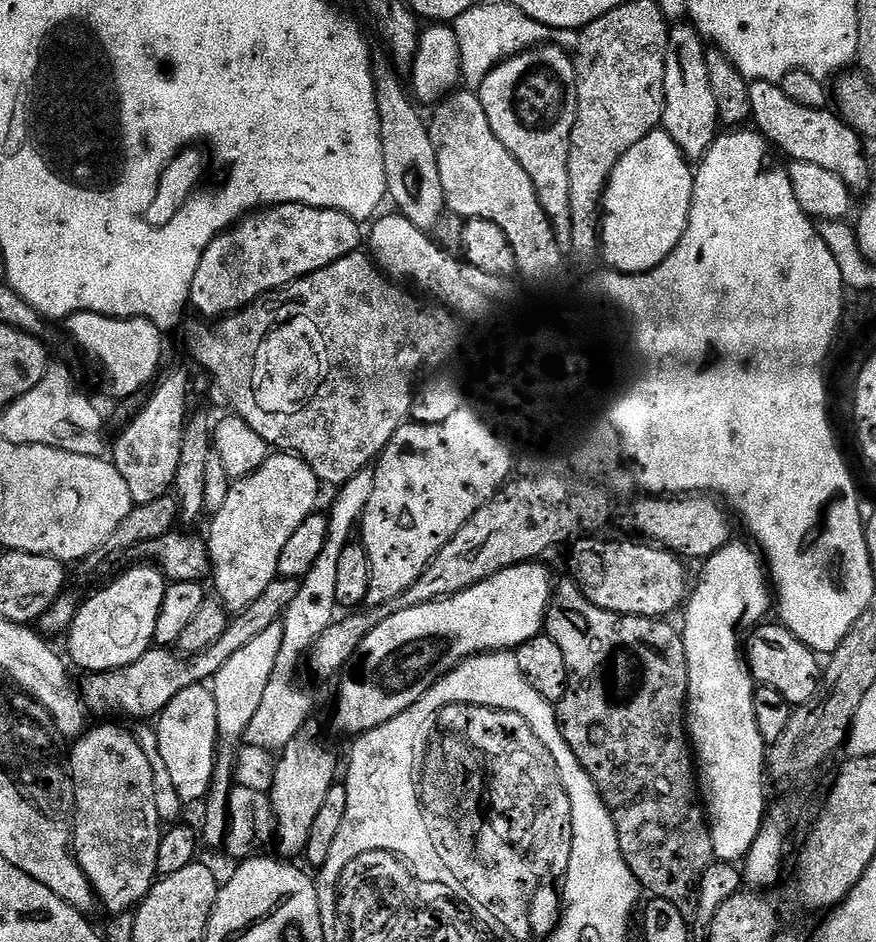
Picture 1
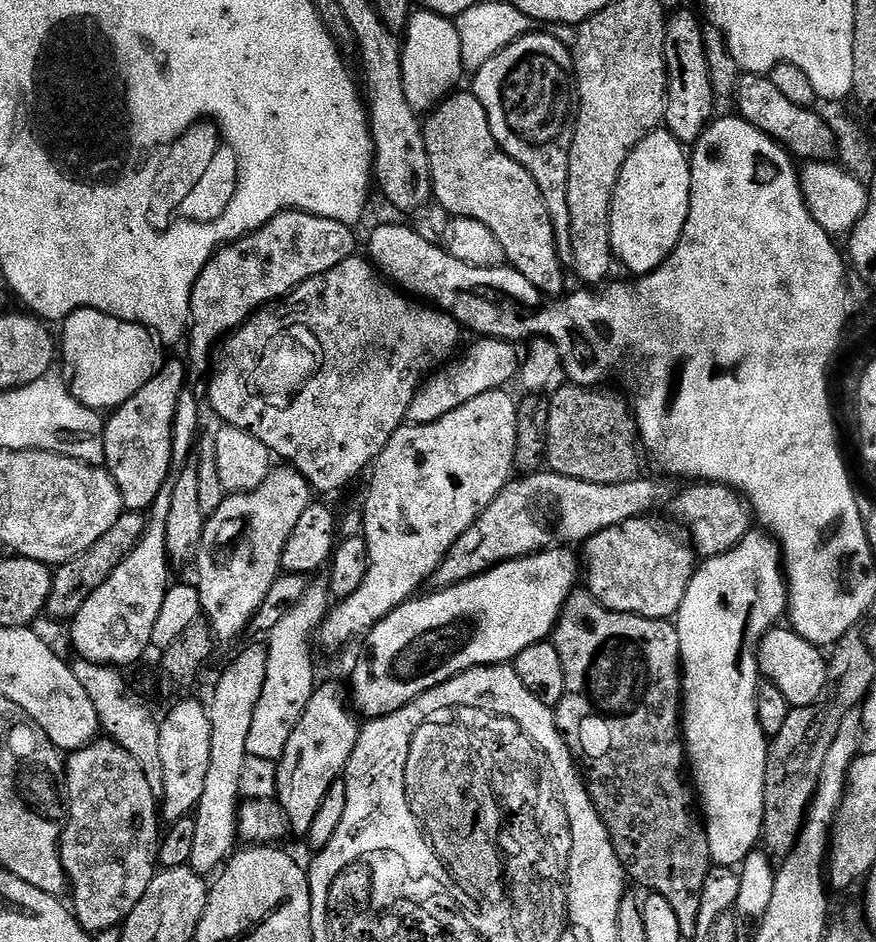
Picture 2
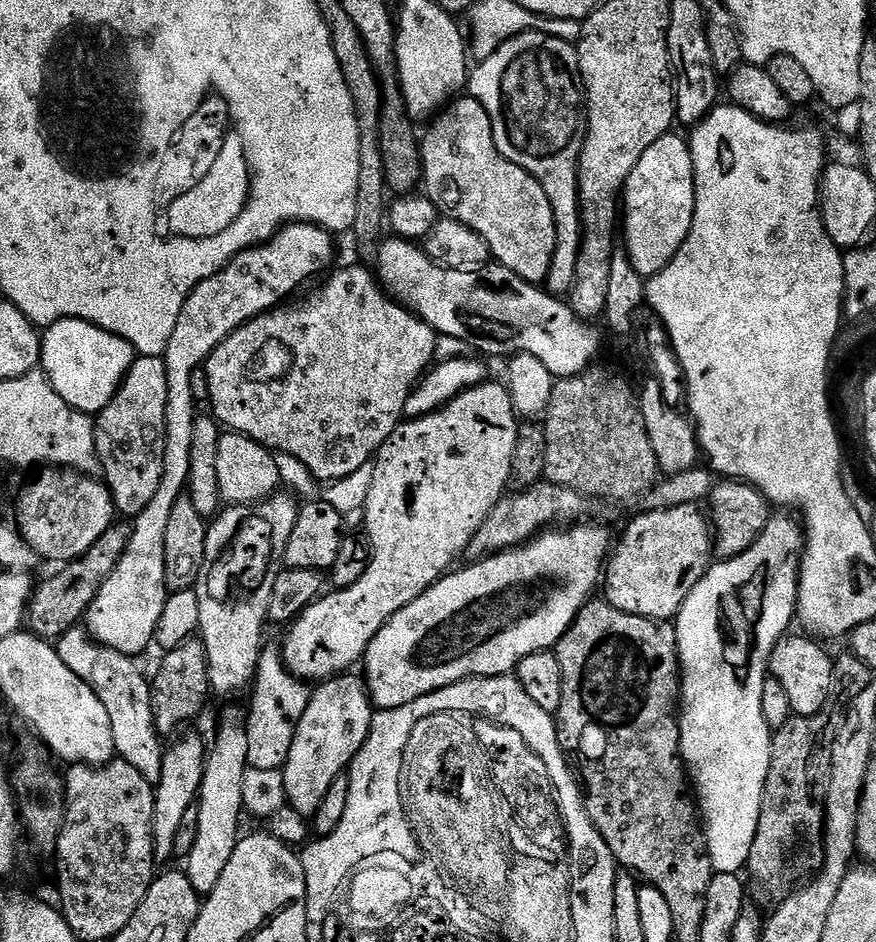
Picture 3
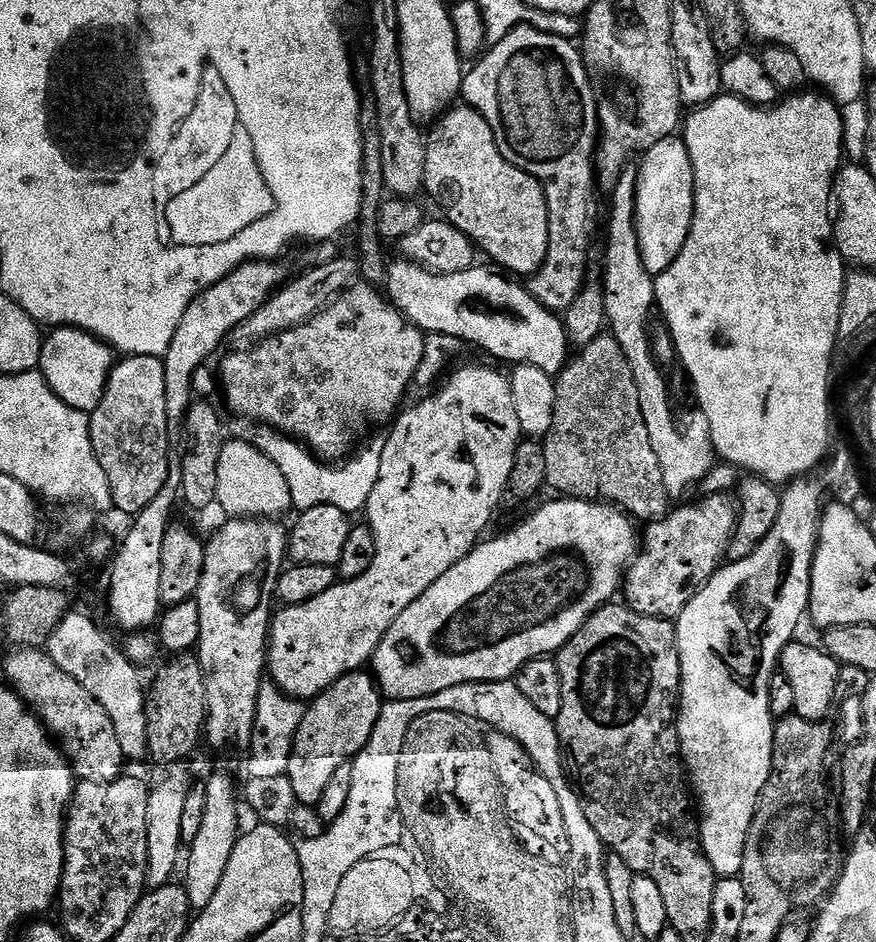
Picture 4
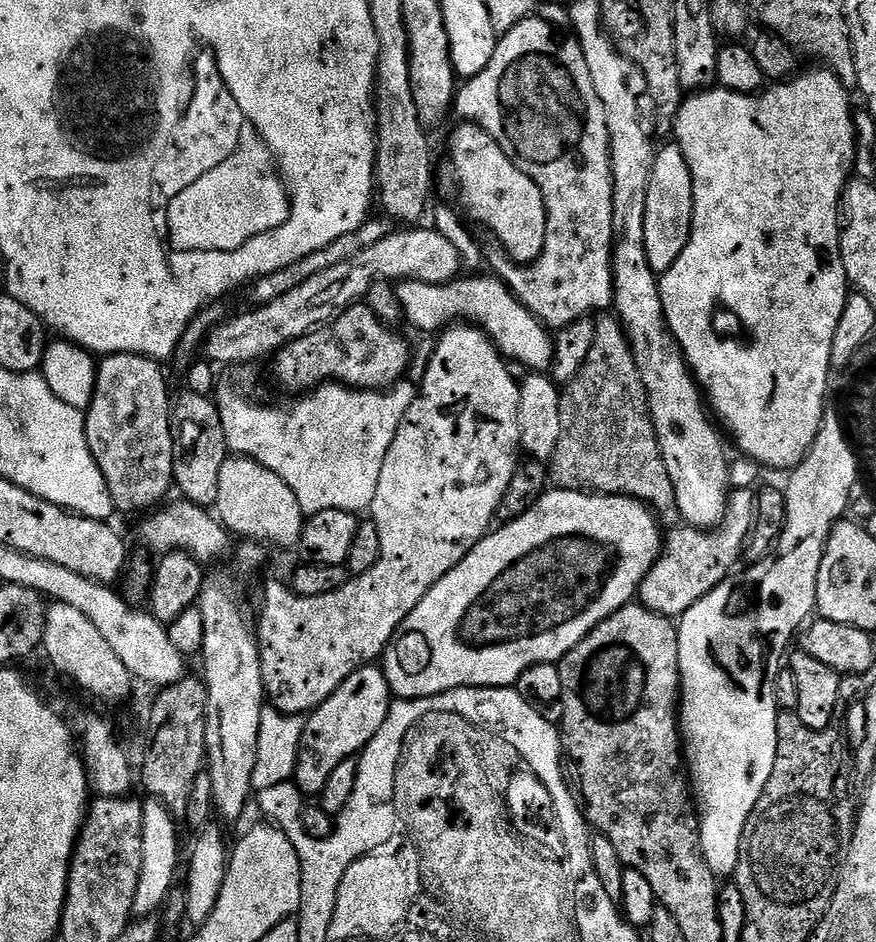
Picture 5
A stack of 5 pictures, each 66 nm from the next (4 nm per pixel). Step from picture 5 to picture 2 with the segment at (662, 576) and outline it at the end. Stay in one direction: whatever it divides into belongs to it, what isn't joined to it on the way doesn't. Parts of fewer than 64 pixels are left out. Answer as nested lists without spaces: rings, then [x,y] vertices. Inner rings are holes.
[[[635,516],[632,520],[610,526],[610,530],[602,530],[585,540],[582,545],[582,576],[585,581],[588,579],[586,591],[610,610],[632,612],[635,616],[651,620],[672,620],[680,611],[682,598],[686,598],[686,590],[698,567],[698,557],[685,533],[675,523],[667,519],[652,519],[656,518]]]

